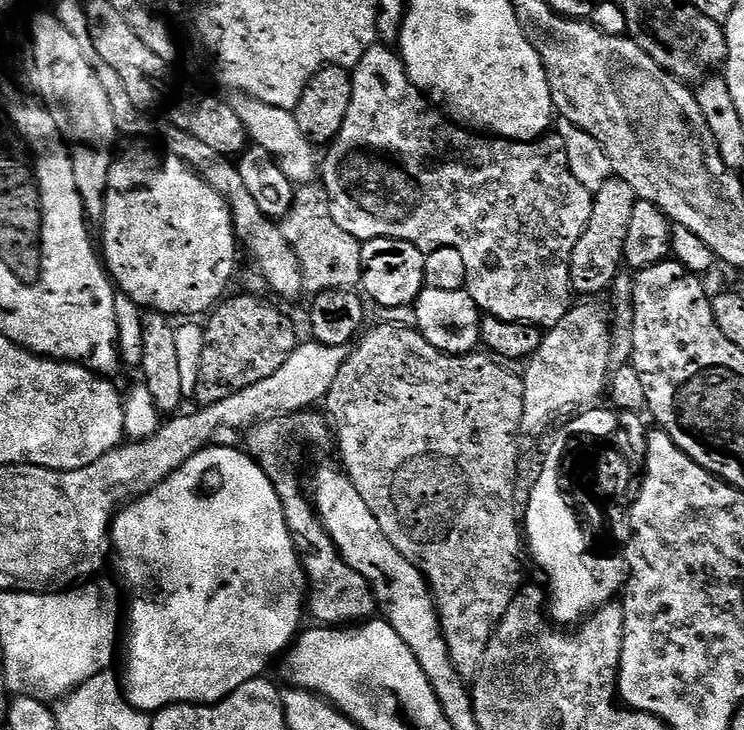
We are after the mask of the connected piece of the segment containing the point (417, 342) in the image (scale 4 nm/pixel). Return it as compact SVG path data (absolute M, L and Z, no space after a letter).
M380 324L377 328L370 328L359 337L342 370L338 370L334 386L330 386L326 397L326 405L328 404L326 416L334 429L334 440L340 443L343 471L350 478L350 482L354 482L354 490L362 494L366 506L370 506L370 514L378 518L382 534L390 538L398 554L405 556L428 581L428 587L432 590L432 599L436 601L436 608L440 614L440 627L444 629L450 658L461 676L472 678L483 665L488 644L496 635L496 625L500 623L506 610L510 610L516 593L522 587L522 579L520 580L522 524L518 519L518 508L516 512L516 459L520 456L520 440L522 441L520 423L524 405L524 381L517 373L515 376L514 373L507 372L504 369L507 367L497 362L491 355L452 356L443 353L442 350L432 346L415 327L403 328L400 324Z

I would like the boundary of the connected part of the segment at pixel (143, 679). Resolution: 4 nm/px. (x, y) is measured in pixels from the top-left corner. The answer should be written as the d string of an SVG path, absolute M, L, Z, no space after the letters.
M209 446L203 448L198 454L194 454L194 458L190 458L190 462L186 462L174 474L170 474L158 486L154 486L154 490L150 490L144 496L139 496L137 500L130 504L123 505L116 514L116 519L112 524L112 535L110 537L111 547L114 549L114 556L120 559L120 568L124 571L124 576L128 579L128 584L137 592L140 597L132 604L132 633L128 636L128 669L125 670L124 676L122 672L122 687L127 695L129 702L140 712L155 714L161 712L164 708L170 707L172 704L216 704L220 700L226 699L231 692L238 690L238 686L242 686L251 680L259 680L265 675L264 672L272 664L272 659L276 655L287 653L290 645L295 641L298 633L301 631L300 619L306 616L306 597L308 595L308 578L304 575L304 568L300 565L300 554L296 551L296 542L293 540L288 523L284 517L284 507L278 498L276 488L272 484L270 477L261 470L259 464L252 459L247 451L239 452L236 448L216 448L217 446Z

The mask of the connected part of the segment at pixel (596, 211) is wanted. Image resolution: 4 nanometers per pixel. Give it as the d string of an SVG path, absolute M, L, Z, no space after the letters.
M611 178L592 198L590 222L578 238L578 246L574 246L574 254L570 262L570 278L573 293L584 298L596 298L599 292L607 293L617 276L622 272L624 264L624 247L626 246L626 230L630 230L630 218L634 215L637 198L634 190L630 190L630 182L619 178Z

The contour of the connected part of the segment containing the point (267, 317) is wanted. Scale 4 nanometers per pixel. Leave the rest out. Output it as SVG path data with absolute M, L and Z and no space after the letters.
M232 296L216 305L203 325L204 349L195 399L201 405L213 404L262 378L270 378L294 354L298 337L292 320L280 308L256 296Z

